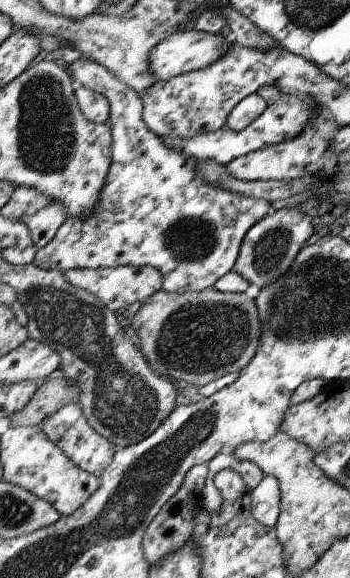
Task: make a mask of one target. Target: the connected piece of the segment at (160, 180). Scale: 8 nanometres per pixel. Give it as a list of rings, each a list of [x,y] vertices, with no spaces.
[[[82,55],[69,66],[69,71],[83,86],[108,96],[112,103],[110,123],[115,135],[114,162],[102,195],[102,206],[97,206],[96,212],[90,216],[69,218],[57,237],[47,247],[40,248],[35,265],[64,272],[72,269],[153,266],[161,272],[162,289],[168,292],[201,291],[214,286],[225,274],[234,270],[244,238],[256,223],[269,215],[270,201],[236,194],[207,184],[197,177],[194,169],[197,158],[185,157],[184,153],[168,148],[160,136],[146,126],[141,97],[108,67]]]

